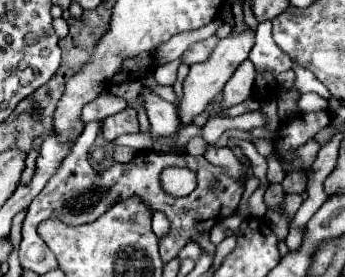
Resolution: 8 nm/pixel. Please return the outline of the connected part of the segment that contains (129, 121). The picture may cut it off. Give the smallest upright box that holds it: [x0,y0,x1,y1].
[101,105,139,141]

